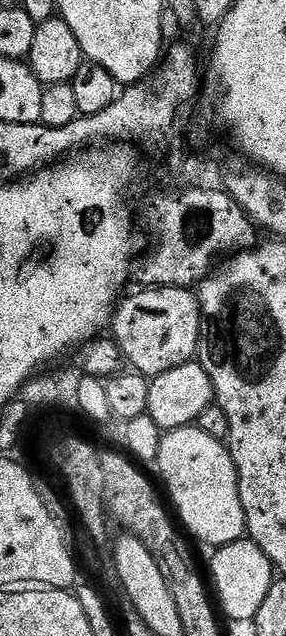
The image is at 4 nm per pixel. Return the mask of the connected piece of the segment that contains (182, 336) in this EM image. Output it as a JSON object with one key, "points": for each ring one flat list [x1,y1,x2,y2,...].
{"points":[[168,287,138,289,135,295,126,300,123,298,113,312,112,338,118,344,123,360,139,375,153,377,195,362,197,355,194,354,198,351,204,319,193,298,178,299,173,303,174,295,175,292]]}

